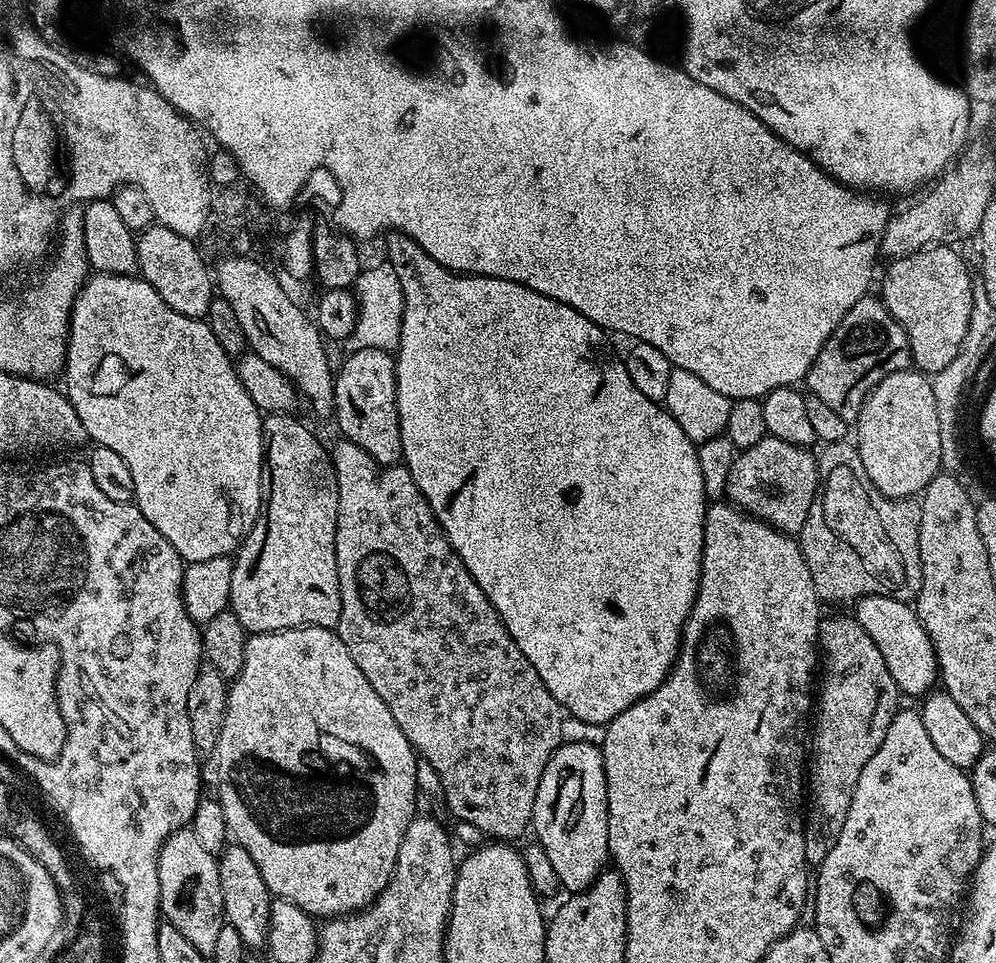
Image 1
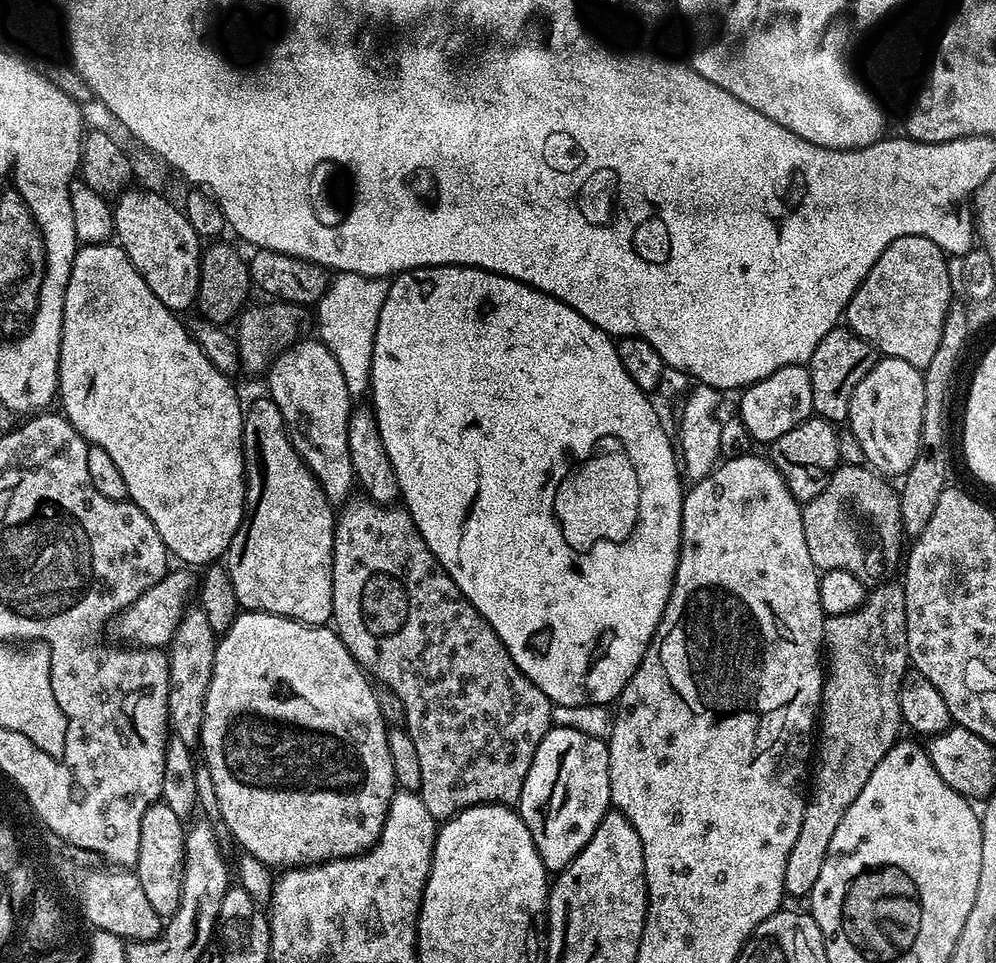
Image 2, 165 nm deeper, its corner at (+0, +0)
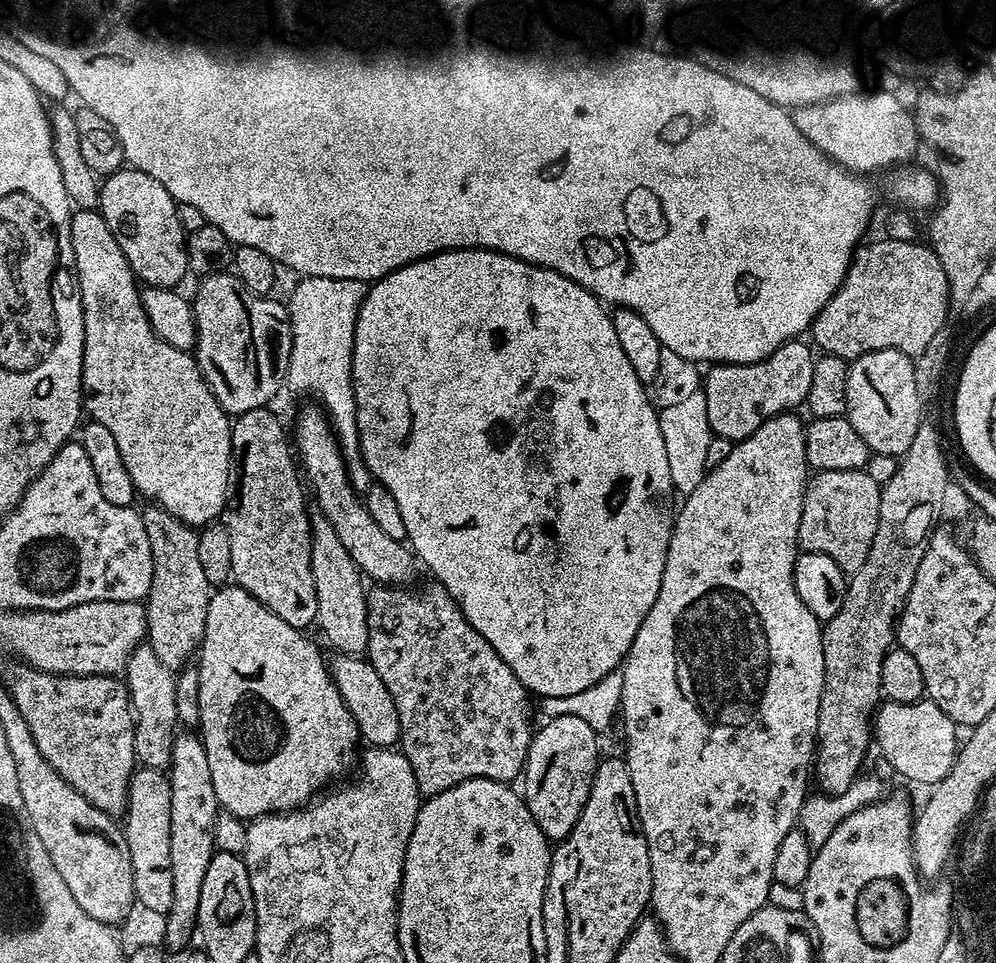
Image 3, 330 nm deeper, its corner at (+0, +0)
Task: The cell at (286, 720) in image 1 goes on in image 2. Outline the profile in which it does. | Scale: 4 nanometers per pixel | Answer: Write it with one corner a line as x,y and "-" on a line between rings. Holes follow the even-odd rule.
244,610
236,617
230,630
226,630
217,639
214,670
210,686
206,690
204,721
198,744
199,747
204,747
202,760
214,778
214,794
218,794
222,824
228,827
229,834
241,844
240,848
245,853
258,858
259,862
269,868
287,870
319,864
325,860
340,860
343,856
359,856
376,845
386,822
392,796
398,790
388,745
388,731
383,715
379,712
378,702
375,701
375,690
369,677
331,627
303,624
269,612

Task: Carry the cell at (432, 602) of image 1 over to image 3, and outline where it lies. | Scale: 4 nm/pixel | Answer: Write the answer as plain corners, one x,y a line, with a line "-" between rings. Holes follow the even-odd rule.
431,583
425,588
376,586
374,587
376,589
372,588
367,593
369,642
366,656
371,661
374,670
378,672
379,677
382,678
382,682
386,684
387,690
390,690
390,695
394,698
394,704
398,708
398,717
401,722
398,744
414,770
414,778
418,782
421,797
427,798
434,794
442,794
442,790
450,790
450,786
458,786
467,780
496,780
500,784
519,781
527,762
528,747
531,745
534,733
534,725
532,726
531,720
534,704
528,701
530,693
518,678
518,674
514,674
514,670
510,670
510,666
506,666
506,662
502,662
502,658
498,658
498,650
494,650
494,646
490,646
490,642
486,642
486,638
482,638
482,634
478,634
478,630
474,630
474,626
470,626
470,622
464,616
464,611
452,599
452,595
440,583

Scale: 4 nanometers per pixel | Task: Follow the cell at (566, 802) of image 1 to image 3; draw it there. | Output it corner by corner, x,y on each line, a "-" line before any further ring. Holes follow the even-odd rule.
560,715
547,719
541,729
533,733
531,745
528,747
527,762
522,773
522,795
530,814
538,822
545,837
552,842
559,842
568,836
570,830
577,824
586,798
589,797
590,786
596,773
601,754
598,748
599,735
588,722
574,715

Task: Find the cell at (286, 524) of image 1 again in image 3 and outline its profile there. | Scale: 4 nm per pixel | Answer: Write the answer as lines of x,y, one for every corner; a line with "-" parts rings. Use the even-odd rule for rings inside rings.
267,407
244,412
235,417
232,426
232,454
238,458
238,476
240,472
234,503
226,512
232,580
282,618
282,622
308,630
317,623
318,598
311,570
312,536
304,500
306,488
300,485
302,476
290,447
289,433
284,433
272,411

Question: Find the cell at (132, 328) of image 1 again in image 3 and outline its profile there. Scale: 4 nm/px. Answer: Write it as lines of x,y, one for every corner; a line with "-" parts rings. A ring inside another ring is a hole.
73,211
72,245
84,315
83,411
114,434
126,470
130,470
130,478
134,478
136,491
143,499
145,496
148,502
165,508
174,518
197,530
219,521
230,504
228,475
234,472
233,421
204,379
197,357
166,342
148,320
141,285
99,211

